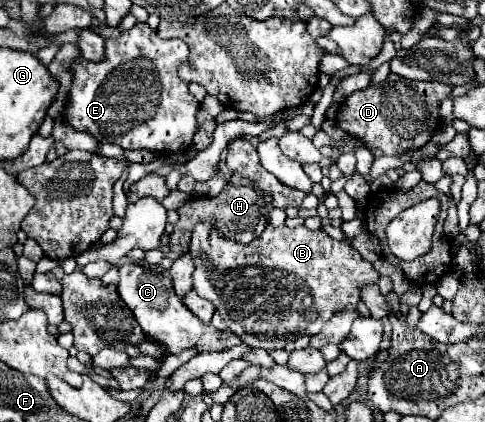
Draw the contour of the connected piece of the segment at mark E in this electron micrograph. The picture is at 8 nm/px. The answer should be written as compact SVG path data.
M138 21L130 31L106 39L106 59L102 63L84 59L70 63L74 77L64 113L66 121L76 131L86 131L100 143L114 143L122 149L186 153L198 131L196 111L200 107L188 83L178 77L178 67L186 59L188 47L182 39L164 41L148 23Z

